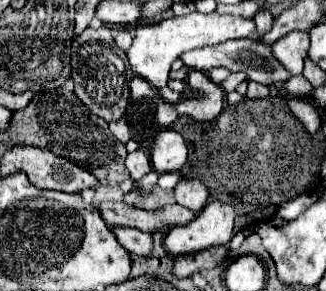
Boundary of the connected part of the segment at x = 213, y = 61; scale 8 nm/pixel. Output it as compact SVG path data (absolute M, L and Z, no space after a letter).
M249 37L193 49L187 51L187 53L181 53L179 59L183 61L183 65L187 65L191 69L199 69L199 71L211 71L215 67L227 67L229 71L245 71L251 81L257 81L257 83L263 83L263 85L271 85L271 83L289 79L287 71L283 71L283 67L279 67L279 61L271 55L269 45L265 45L261 41L255 41L255 39L249 39Z

